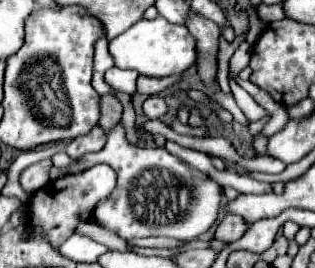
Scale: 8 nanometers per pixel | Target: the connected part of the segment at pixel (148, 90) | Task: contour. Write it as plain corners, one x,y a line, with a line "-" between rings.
139,77
137,79
137,93
141,93
141,95
157,95
157,93
161,93
165,87
169,87
171,83
175,83
179,77
161,77
161,79
157,79
157,77

